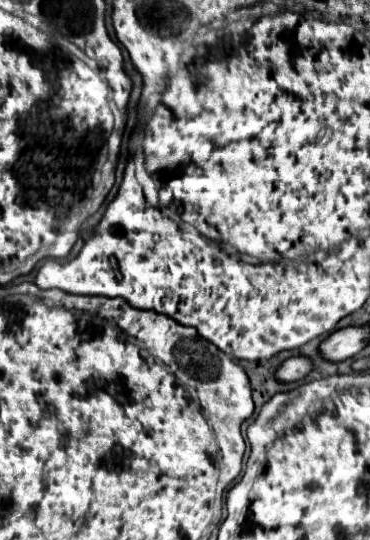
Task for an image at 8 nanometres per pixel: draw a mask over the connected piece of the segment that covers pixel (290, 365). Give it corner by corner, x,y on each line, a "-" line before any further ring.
291,356
277,370
277,380
279,382
303,380
311,370
313,370
313,360
311,358
307,358
307,356

